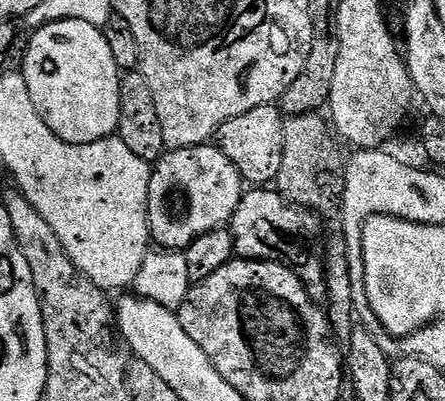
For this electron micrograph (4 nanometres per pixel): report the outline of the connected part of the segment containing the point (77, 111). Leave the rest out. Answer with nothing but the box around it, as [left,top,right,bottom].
[20,20,123,145]

